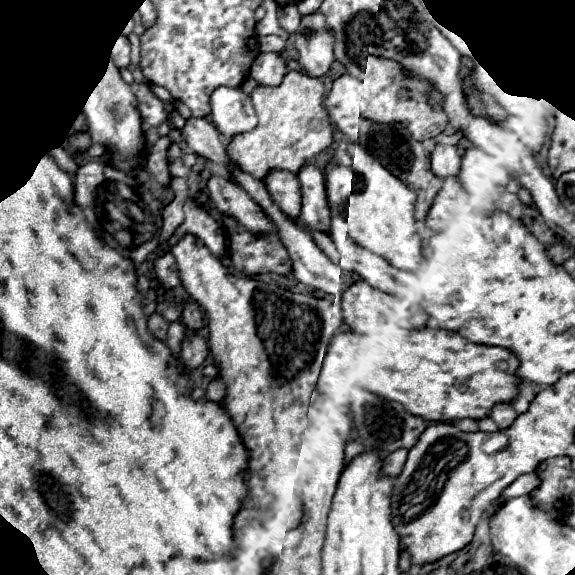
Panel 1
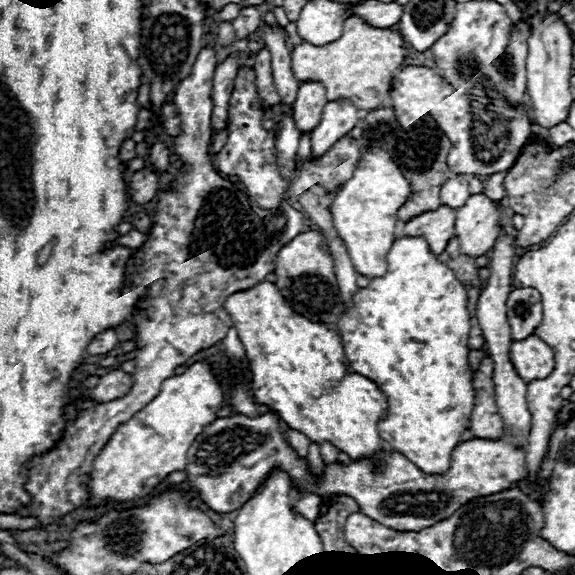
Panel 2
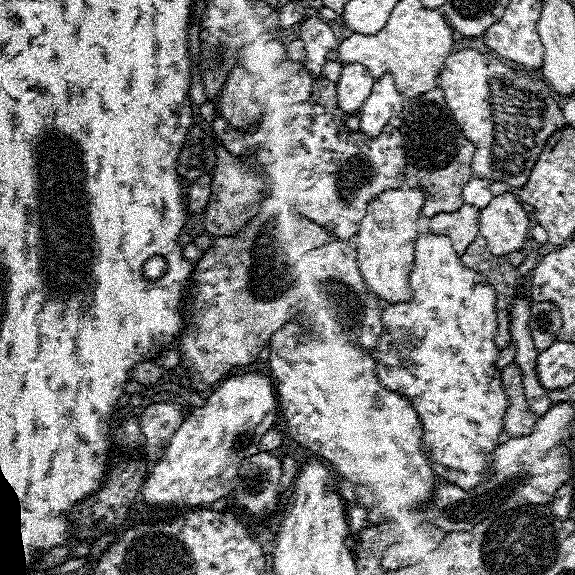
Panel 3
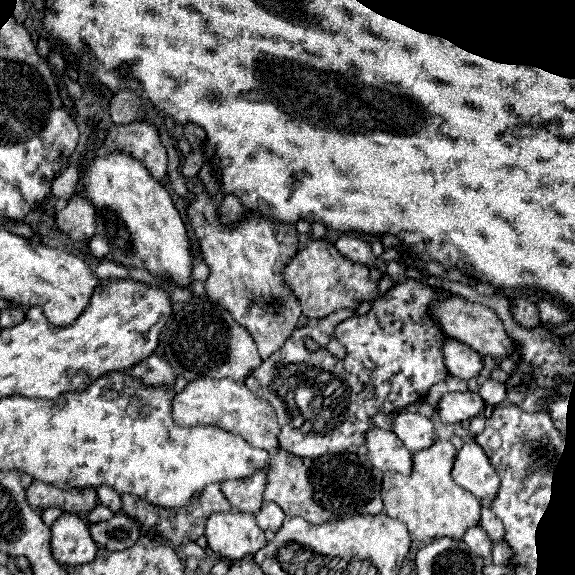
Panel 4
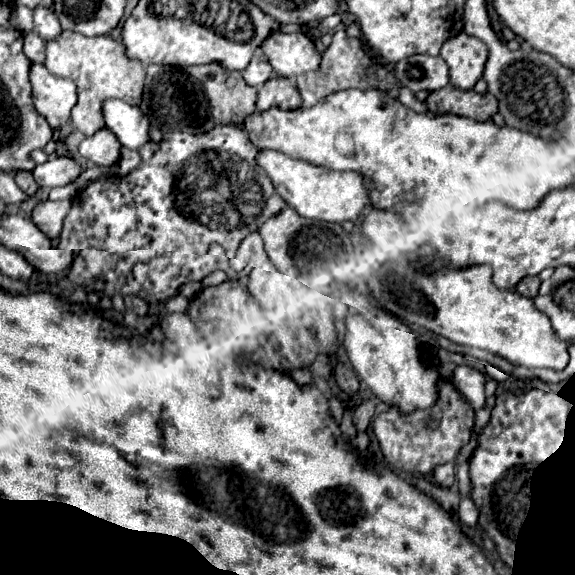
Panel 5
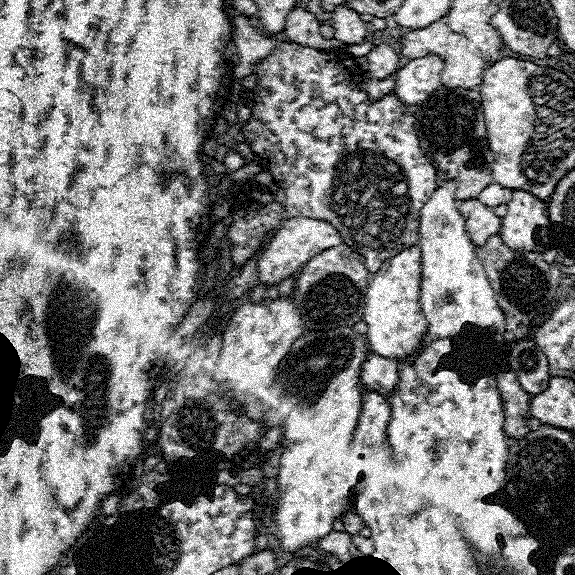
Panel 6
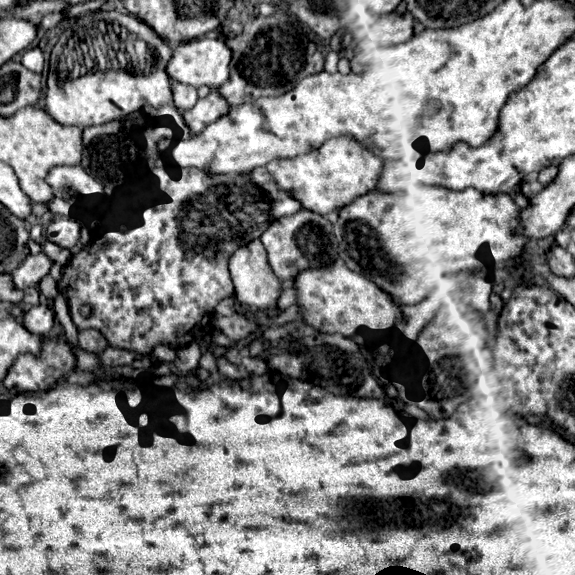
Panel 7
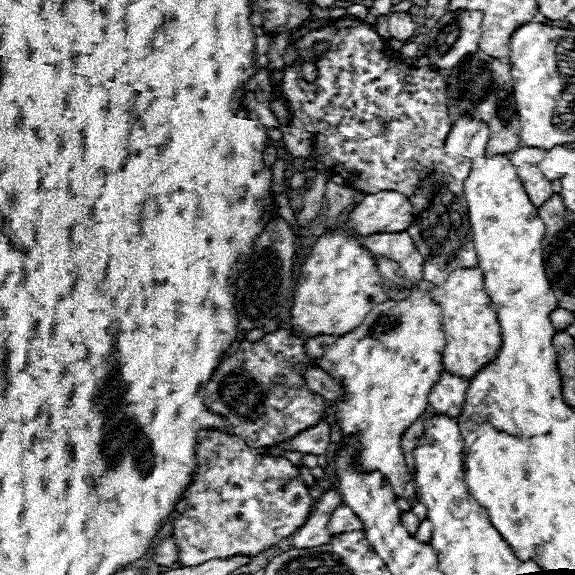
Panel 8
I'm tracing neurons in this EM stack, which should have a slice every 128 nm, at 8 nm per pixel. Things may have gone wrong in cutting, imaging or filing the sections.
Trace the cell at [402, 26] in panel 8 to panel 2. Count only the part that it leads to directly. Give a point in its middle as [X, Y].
[311, 100]

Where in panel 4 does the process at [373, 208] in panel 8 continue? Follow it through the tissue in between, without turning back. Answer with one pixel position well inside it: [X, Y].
[244, 279]

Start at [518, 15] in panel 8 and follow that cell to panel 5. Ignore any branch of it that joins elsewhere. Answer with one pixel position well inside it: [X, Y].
[99, 65]

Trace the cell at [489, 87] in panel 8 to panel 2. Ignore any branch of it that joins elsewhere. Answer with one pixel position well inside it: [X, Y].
[417, 144]

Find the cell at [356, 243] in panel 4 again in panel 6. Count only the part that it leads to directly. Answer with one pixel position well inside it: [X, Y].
[234, 160]

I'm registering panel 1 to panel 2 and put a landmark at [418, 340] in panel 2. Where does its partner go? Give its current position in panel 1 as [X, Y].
[511, 279]

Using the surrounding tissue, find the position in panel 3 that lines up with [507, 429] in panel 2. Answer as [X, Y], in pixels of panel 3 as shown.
[534, 439]

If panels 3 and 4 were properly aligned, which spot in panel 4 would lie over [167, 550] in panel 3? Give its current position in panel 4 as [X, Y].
[22, 114]

